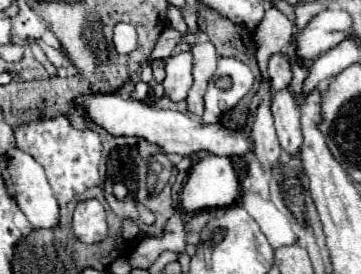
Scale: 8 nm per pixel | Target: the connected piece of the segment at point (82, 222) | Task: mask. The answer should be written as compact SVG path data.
M85 199L75 205L72 216L75 237L83 243L99 243L107 237L105 209L97 199Z

